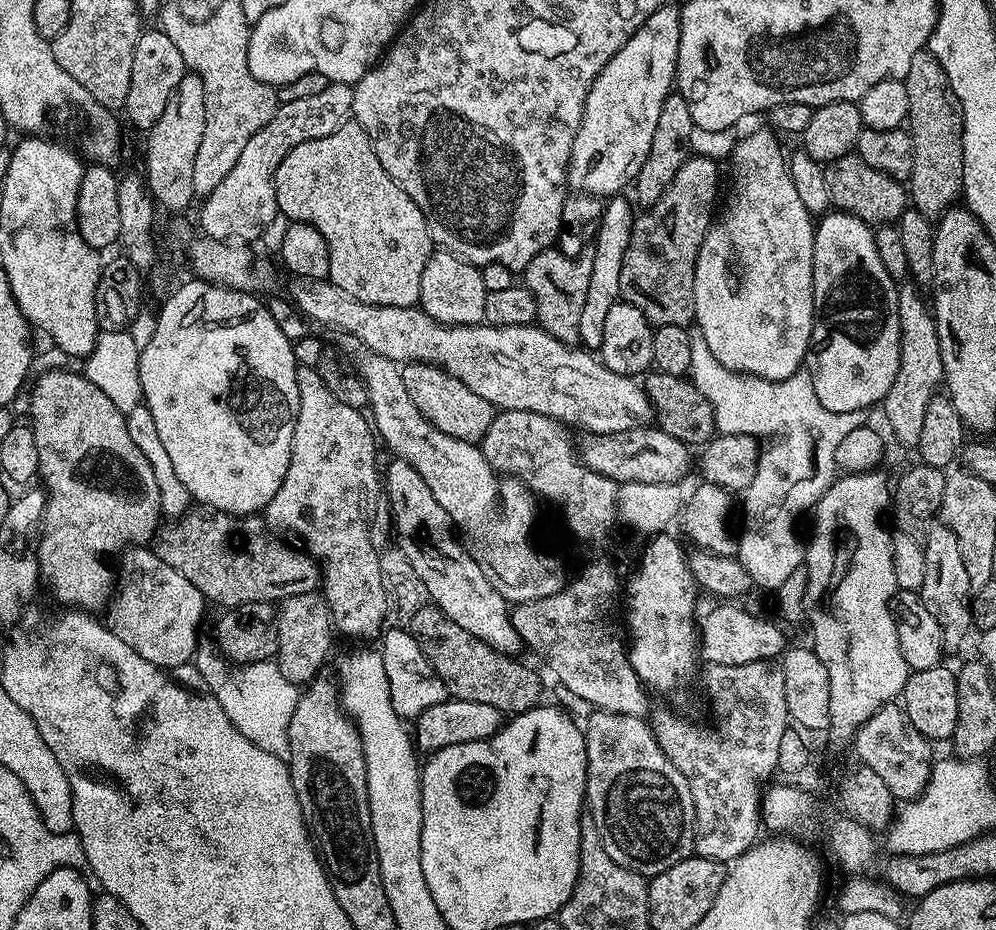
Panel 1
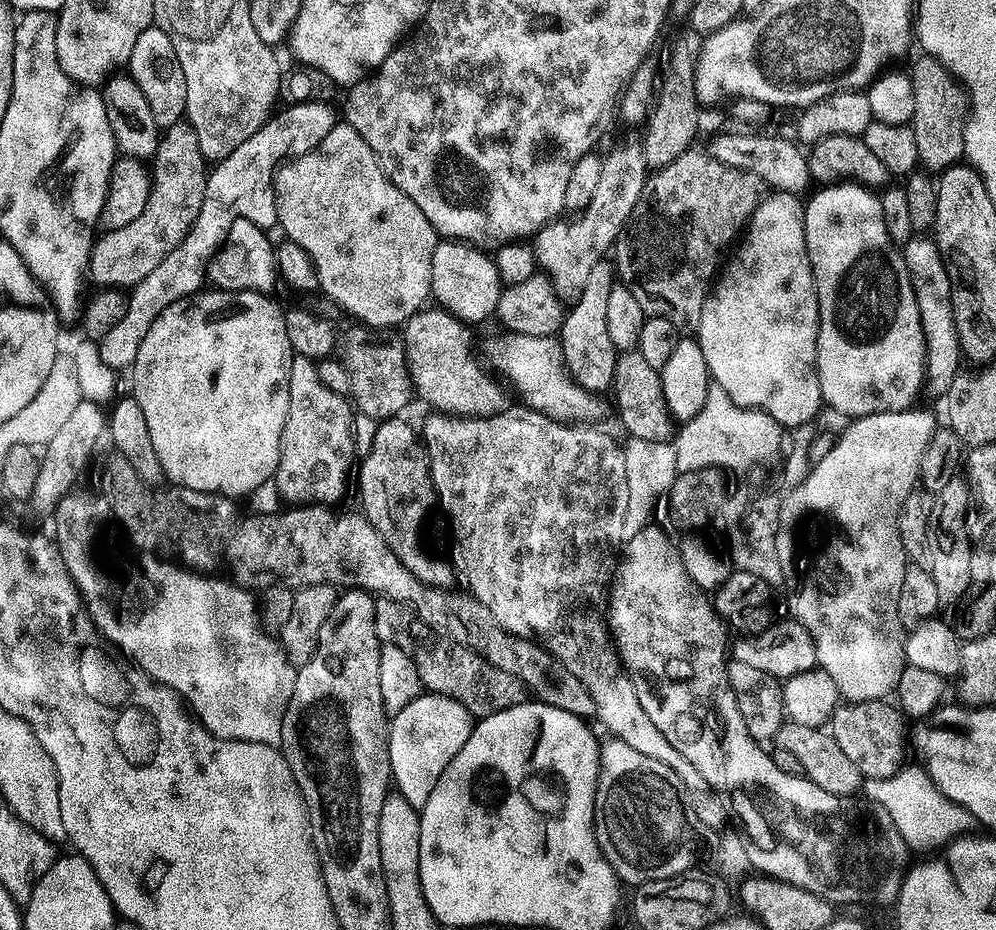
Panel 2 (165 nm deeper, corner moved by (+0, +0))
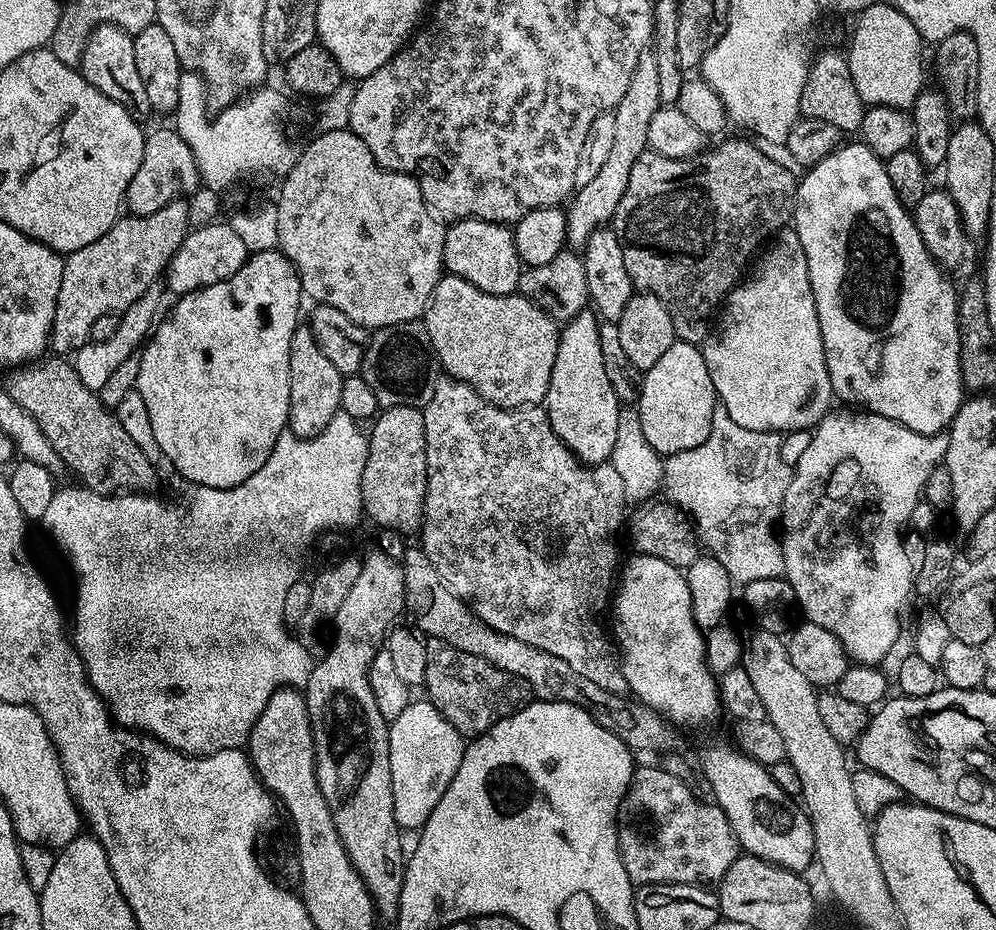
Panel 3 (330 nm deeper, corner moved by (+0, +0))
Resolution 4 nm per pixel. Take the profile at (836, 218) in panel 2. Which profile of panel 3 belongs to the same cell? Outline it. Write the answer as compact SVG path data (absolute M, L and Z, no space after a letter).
M863 142L856 144L841 143L840 147L830 153L822 162L811 165L796 185L796 211L794 227L798 242L806 254L806 266L810 270L810 286L814 290L814 302L818 310L818 326L822 330L822 346L826 358L826 370L830 374L832 391L845 400L845 405L872 412L875 416L885 416L918 434L934 436L943 433L958 414L961 404L966 399L966 389L960 373L960 339L958 338L958 288L952 285L947 271L936 263L935 258L926 250L922 234L912 221L912 212L904 207L898 198L894 186L890 186L890 174L886 174L884 160L874 154Z

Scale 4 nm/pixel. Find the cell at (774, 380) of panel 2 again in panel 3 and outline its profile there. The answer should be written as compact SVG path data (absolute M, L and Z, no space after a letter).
M795 227L781 228L759 253L747 275L728 293L718 323L704 341L702 351L719 403L728 412L728 417L738 422L738 426L746 426L746 430L787 434L811 430L823 416L828 415L833 407L834 393L826 370L822 330L818 326L818 310L814 290L810 286L810 270Z

